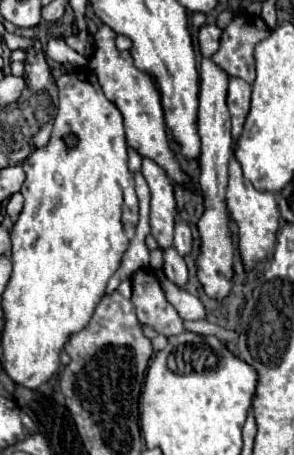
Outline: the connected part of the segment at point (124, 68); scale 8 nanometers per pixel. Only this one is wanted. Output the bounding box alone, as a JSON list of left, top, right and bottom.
[90,26,188,184]

